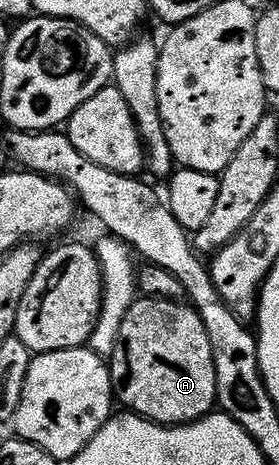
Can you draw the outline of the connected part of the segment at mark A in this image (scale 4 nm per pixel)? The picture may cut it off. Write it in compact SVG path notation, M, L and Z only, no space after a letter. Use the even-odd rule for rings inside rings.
M142 295L134 299L127 315L123 315L123 323L119 323L119 335L113 344L113 352L108 354L107 364L116 404L124 407L130 413L138 413L140 417L146 417L149 421L157 421L161 425L183 425L186 421L194 421L196 417L205 416L214 408L217 388L215 387L215 363L211 355L211 339L207 339L203 319L197 314L197 310L184 300L169 300L163 297Z

